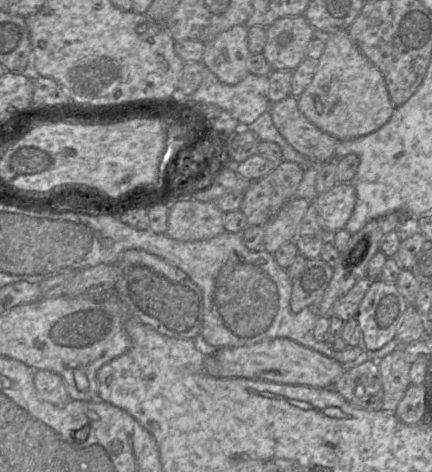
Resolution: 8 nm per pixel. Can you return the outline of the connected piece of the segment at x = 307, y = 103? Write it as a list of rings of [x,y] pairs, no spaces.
[[[347,29],[326,36],[313,79],[297,101],[299,110],[311,123],[341,141],[378,130],[395,109],[384,76],[359,50]]]

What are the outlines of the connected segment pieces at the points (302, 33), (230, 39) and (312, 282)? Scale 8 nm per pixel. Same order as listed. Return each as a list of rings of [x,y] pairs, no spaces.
[[[304,15],[281,17],[266,27],[266,43],[262,54],[272,70],[293,71],[306,58],[307,46],[313,37],[315,29]]]
[[[236,25],[204,43],[203,65],[225,84],[236,85],[249,74],[247,31],[247,25]]]
[[[321,258],[307,259],[304,269],[293,279],[291,310],[294,313],[319,301],[327,290],[334,269]]]

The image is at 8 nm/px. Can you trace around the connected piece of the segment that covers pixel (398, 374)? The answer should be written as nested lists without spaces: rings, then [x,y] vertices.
[[[402,347],[378,361],[383,385],[382,410],[395,412],[410,386],[411,364],[403,359]]]

